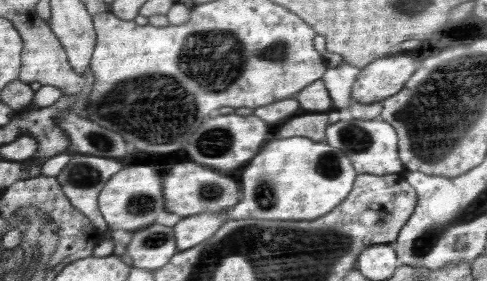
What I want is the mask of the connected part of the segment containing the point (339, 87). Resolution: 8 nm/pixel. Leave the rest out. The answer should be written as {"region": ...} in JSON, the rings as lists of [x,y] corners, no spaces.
{"region":[[[342,62],[336,68],[327,68],[323,77],[320,79],[327,88],[333,109],[345,112],[349,106],[351,98],[351,89],[355,83],[356,77],[360,72],[355,66]]]}

